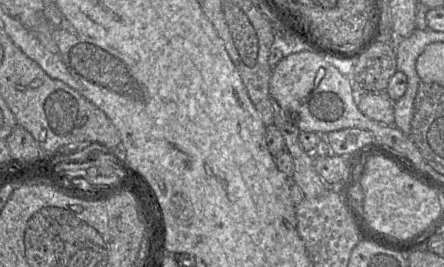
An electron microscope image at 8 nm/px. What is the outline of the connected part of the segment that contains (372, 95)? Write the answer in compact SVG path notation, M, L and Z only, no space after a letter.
M356 88L356 105L369 119L384 125L394 125L394 106L386 92L368 92Z

